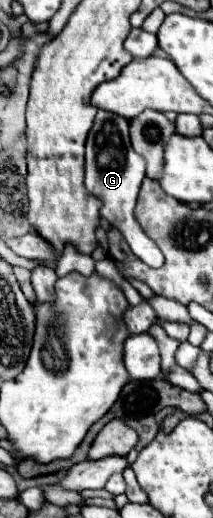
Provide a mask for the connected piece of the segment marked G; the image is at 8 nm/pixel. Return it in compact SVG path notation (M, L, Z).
M100 110L86 138L86 190L98 200L102 200L100 216L108 220L108 224L114 226L126 238L132 252L148 266L160 268L164 264L164 256L160 254L158 246L144 234L134 216L134 206L144 176L146 176L146 164L130 146L128 122L124 118Z

